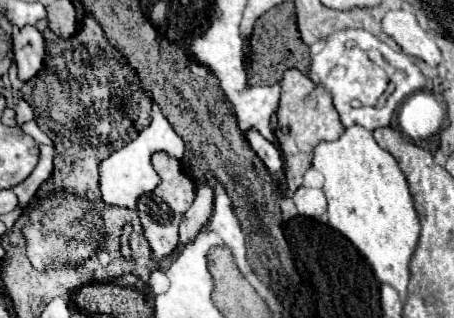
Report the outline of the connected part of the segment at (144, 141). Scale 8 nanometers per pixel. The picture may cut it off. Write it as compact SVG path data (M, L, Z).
M156 103L152 105L150 127L140 131L140 135L132 143L114 151L110 157L106 157L100 163L100 191L102 191L102 201L106 205L136 209L138 195L142 195L146 191L152 191L158 185L158 175L150 165L150 157L152 157L154 151L166 151L166 153L174 155L176 159L182 159L182 155L184 155L182 139L174 133L174 129L170 127L170 123L166 121L164 113L160 111L160 107Z

